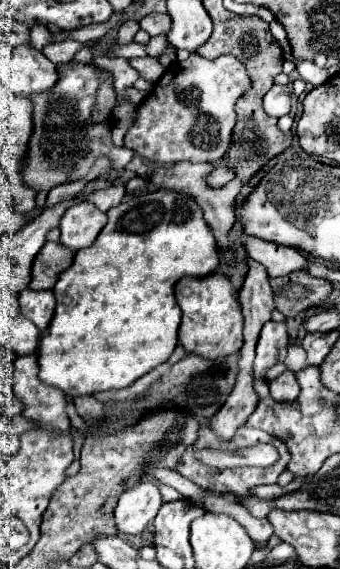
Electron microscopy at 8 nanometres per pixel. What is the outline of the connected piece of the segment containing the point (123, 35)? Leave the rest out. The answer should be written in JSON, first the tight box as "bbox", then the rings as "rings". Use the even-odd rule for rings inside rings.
{"bbox":[116,21,140,45],"rings":[[[124,21],[122,25],[120,25],[120,29],[118,29],[118,37],[116,37],[116,43],[118,45],[126,45],[126,43],[132,43],[132,39],[134,39],[134,35],[138,33],[138,29],[140,29],[140,25],[138,25],[138,21]]]}

